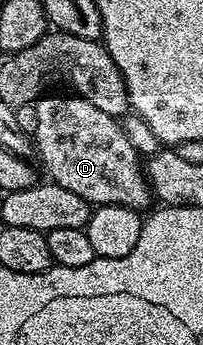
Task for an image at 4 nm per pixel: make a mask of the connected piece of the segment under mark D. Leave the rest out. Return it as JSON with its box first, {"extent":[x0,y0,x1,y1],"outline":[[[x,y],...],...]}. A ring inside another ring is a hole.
{"extent":[34,95,154,211],"outline":[[[44,95],[35,102],[38,111],[38,131],[34,136],[34,149],[40,153],[39,164],[49,173],[51,184],[66,187],[66,191],[74,191],[81,199],[86,199],[91,205],[121,205],[137,211],[144,211],[148,204],[153,204],[154,194],[151,185],[146,180],[145,170],[142,168],[142,157],[136,150],[134,142],[128,138],[117,118],[94,107],[84,97],[69,95],[70,97],[49,97]]]}

